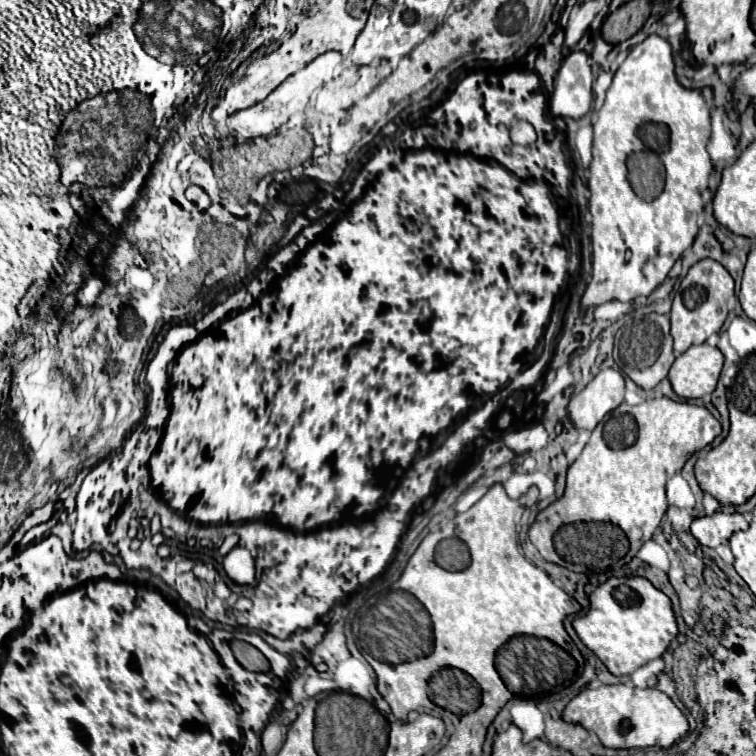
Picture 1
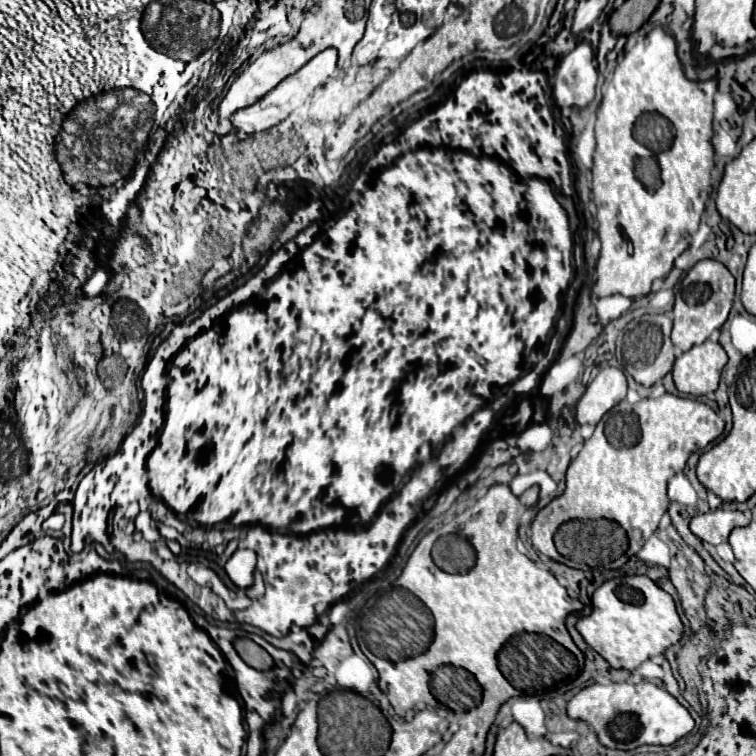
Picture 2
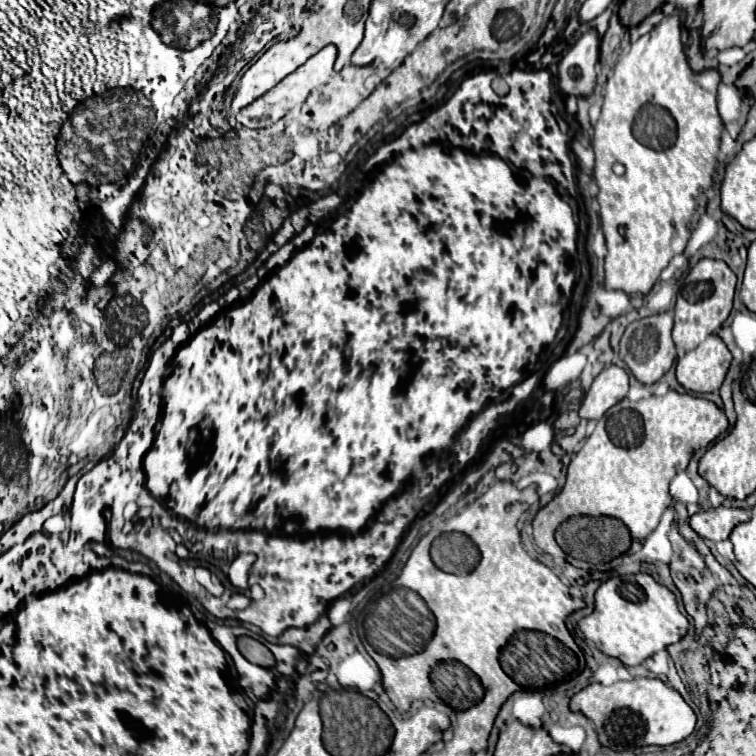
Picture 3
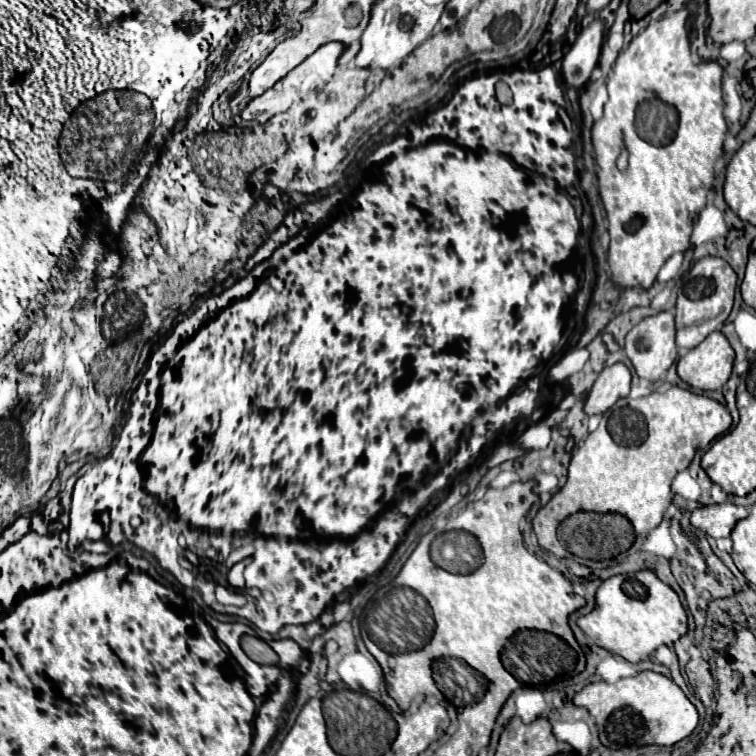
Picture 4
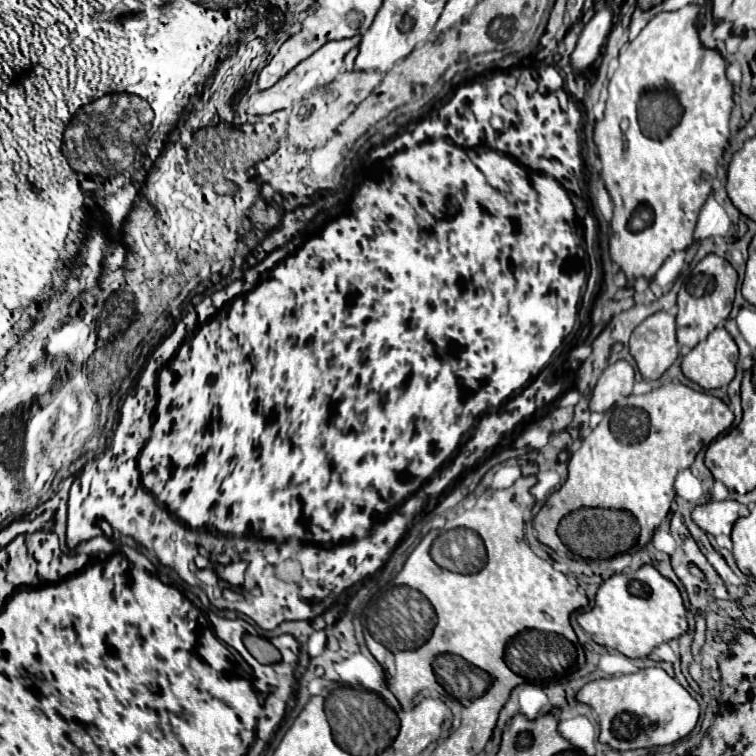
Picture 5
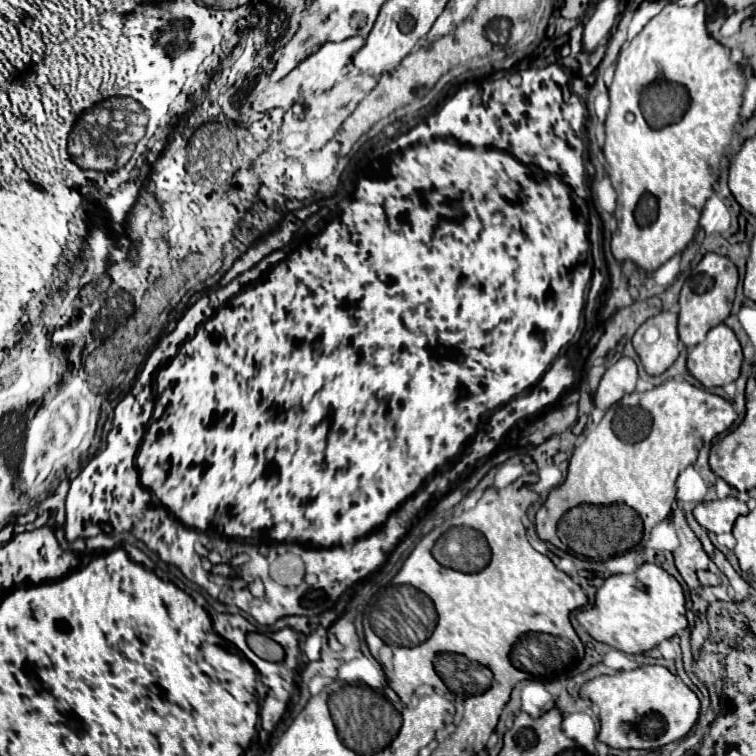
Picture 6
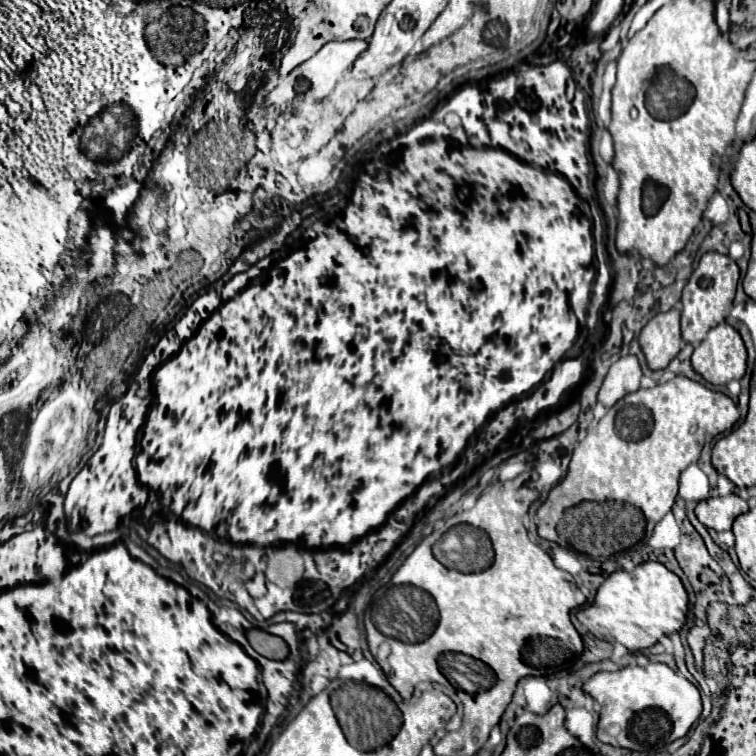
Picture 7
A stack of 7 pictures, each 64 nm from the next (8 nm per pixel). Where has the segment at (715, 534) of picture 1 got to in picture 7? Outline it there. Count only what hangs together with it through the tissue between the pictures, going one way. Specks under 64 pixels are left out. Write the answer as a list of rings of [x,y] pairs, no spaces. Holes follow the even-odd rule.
[[[730,494],[724,498],[718,496],[718,498],[702,500],[694,512],[706,528],[722,532],[722,530],[732,530],[732,522],[736,520],[736,516],[748,512],[748,504],[740,496]]]

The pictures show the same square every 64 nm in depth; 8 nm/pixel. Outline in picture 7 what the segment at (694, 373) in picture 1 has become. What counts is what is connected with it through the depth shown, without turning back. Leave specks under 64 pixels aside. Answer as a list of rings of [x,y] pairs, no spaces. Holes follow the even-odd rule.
[[[726,322],[718,324],[716,328],[712,328],[706,338],[700,342],[700,346],[694,348],[692,352],[692,368],[694,372],[698,372],[706,382],[714,384],[714,386],[724,386],[730,380],[740,380],[744,376],[746,370],[746,348],[744,342],[740,338],[740,334]]]

